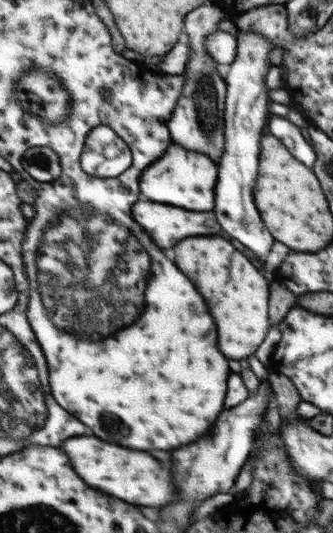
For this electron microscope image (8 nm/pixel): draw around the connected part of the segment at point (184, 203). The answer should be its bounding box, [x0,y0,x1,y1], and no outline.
[140,142,218,212]

